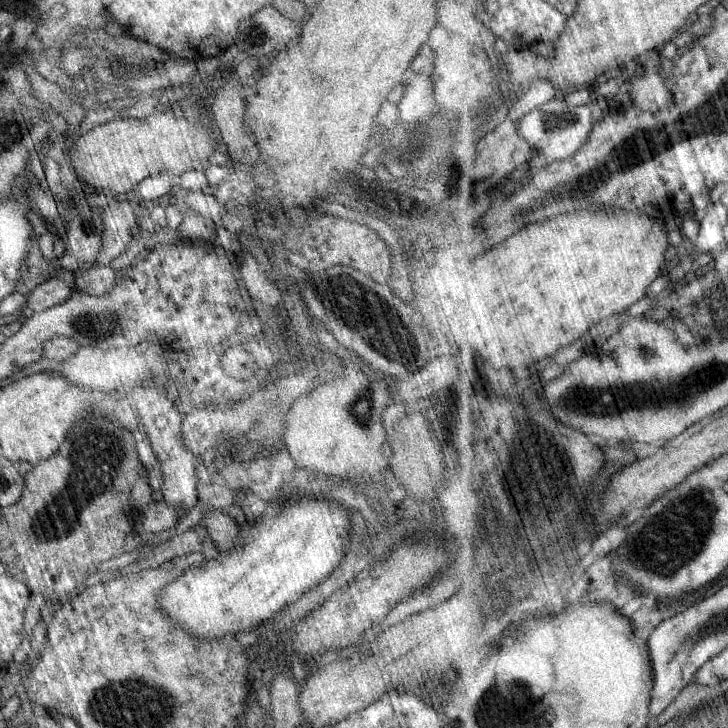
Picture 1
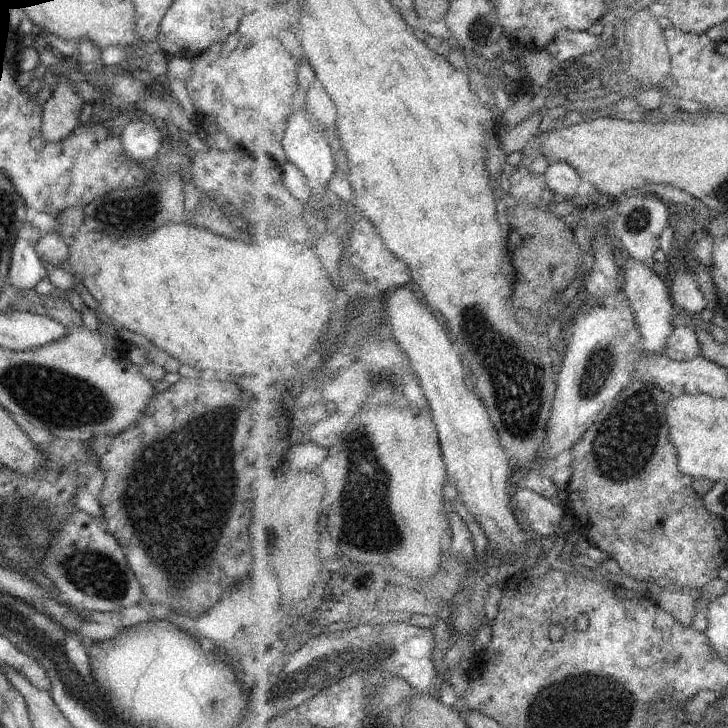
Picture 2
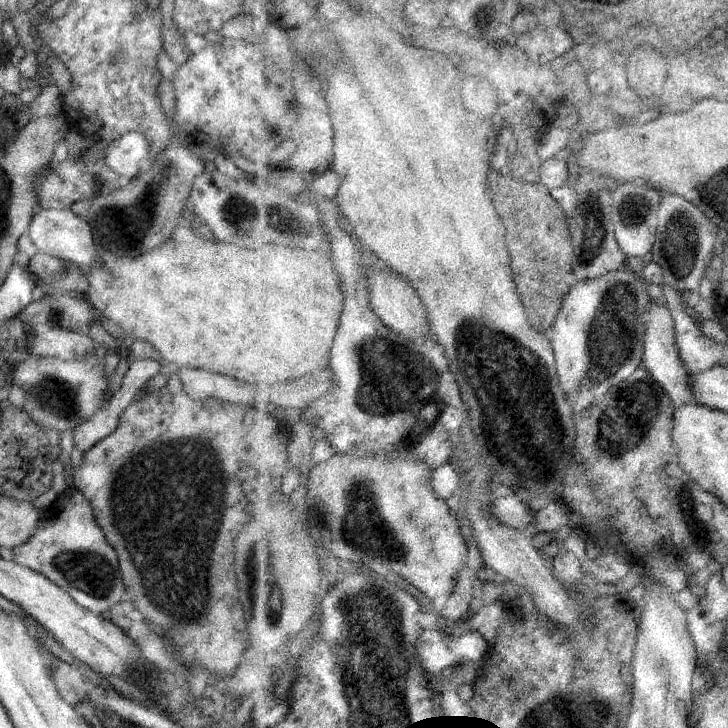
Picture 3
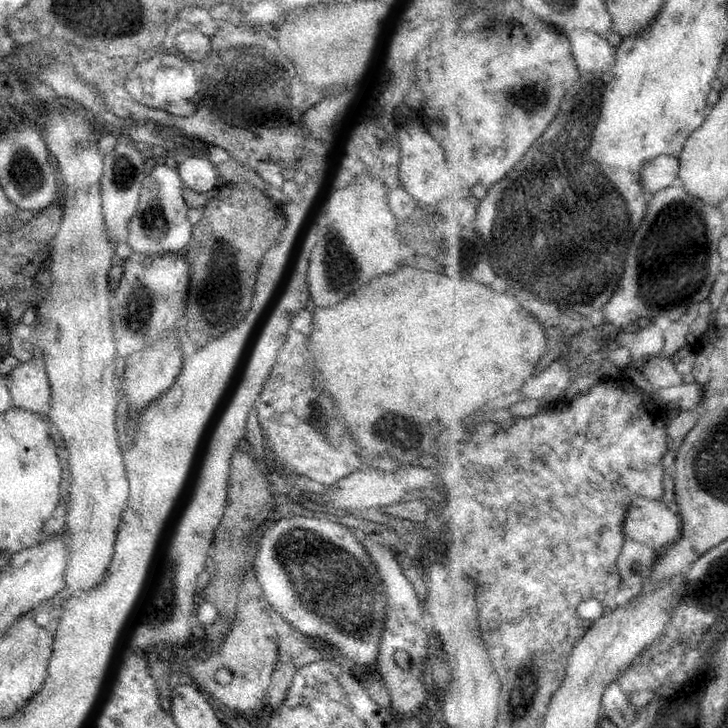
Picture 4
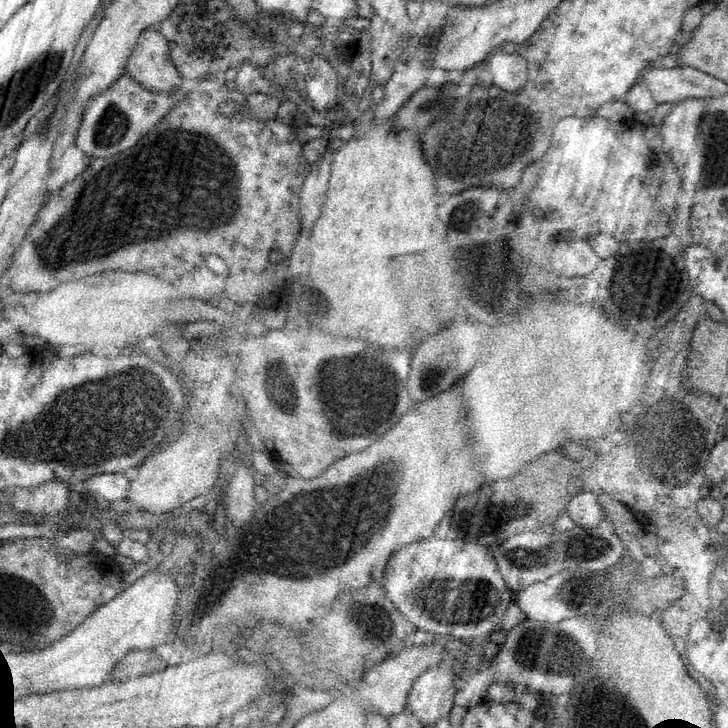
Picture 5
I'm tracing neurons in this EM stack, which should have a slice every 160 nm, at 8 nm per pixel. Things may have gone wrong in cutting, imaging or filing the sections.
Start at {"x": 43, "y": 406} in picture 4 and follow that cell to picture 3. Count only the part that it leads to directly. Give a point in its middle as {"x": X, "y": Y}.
{"x": 699, "y": 353}

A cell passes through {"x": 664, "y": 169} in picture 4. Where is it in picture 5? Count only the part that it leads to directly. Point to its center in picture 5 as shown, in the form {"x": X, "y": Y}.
{"x": 510, "y": 71}

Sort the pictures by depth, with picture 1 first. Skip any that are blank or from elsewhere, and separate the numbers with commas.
1, 2, 3, 5, 4

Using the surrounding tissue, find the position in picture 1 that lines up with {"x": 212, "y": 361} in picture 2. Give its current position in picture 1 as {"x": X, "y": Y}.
{"x": 515, "y": 361}

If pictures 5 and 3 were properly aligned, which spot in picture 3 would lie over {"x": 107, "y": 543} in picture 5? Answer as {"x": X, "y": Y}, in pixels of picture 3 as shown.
{"x": 493, "y": 650}

